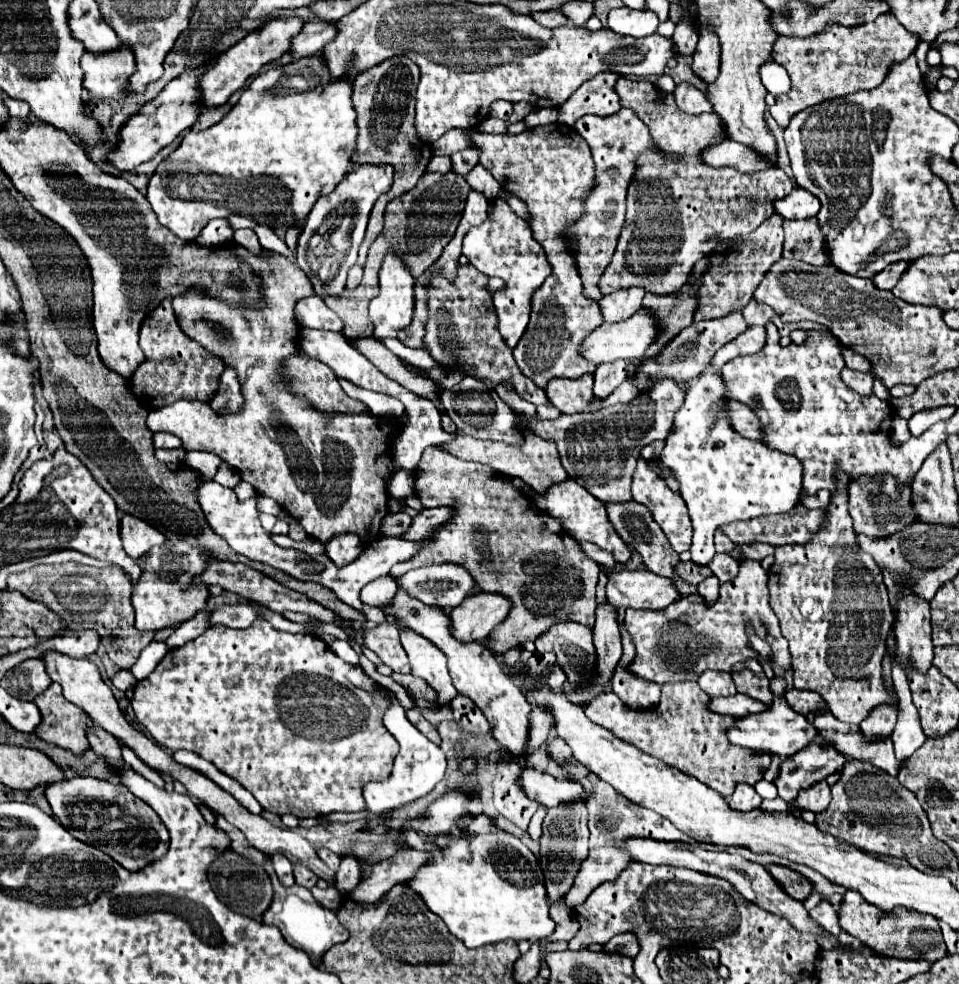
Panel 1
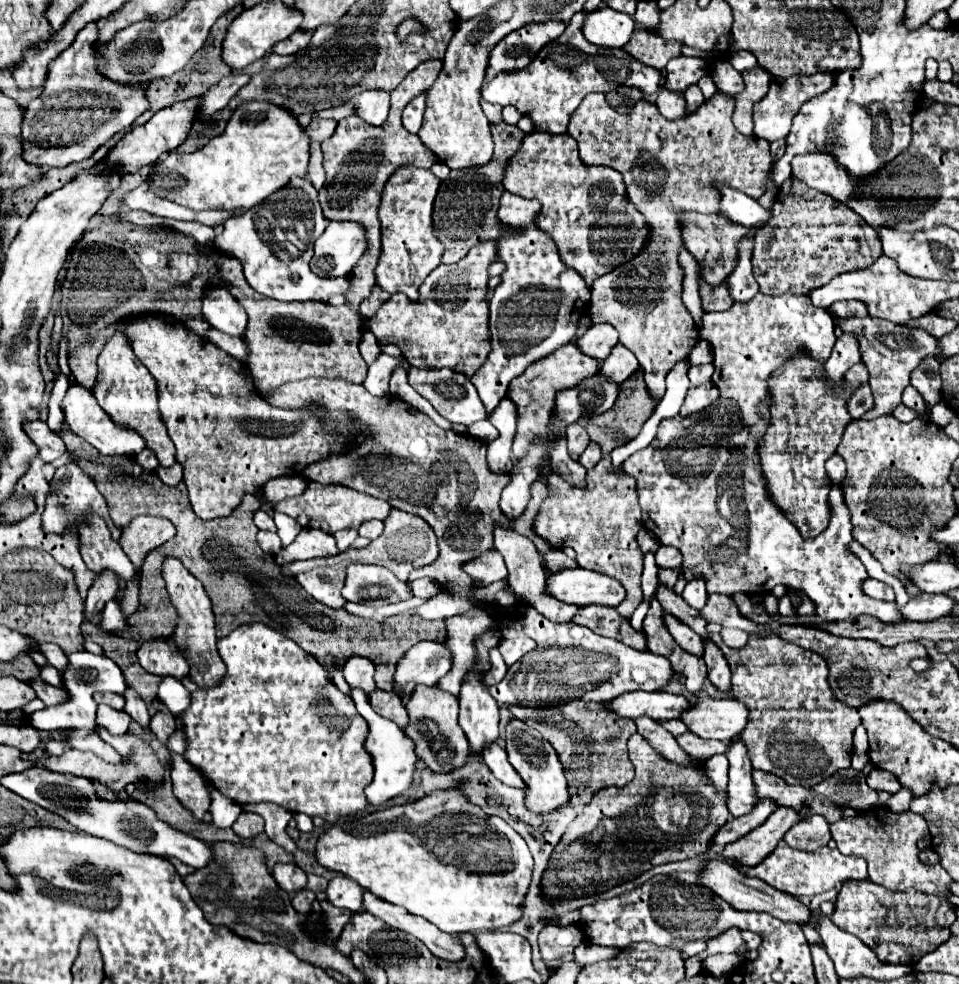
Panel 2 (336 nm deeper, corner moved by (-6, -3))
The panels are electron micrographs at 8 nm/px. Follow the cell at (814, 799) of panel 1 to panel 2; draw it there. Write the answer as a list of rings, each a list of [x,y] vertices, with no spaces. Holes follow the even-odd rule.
[[[810,816],[810,818],[804,818],[798,824],[794,824],[794,828],[790,828],[790,832],[786,832],[784,840],[790,848],[812,852],[830,842],[830,828],[828,828],[828,822],[824,816]]]

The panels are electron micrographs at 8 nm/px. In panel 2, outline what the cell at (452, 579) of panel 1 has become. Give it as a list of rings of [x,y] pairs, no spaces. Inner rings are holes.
[[[350,564],[346,568],[346,584],[342,596],[348,602],[366,606],[386,606],[410,598],[410,588],[382,566]]]

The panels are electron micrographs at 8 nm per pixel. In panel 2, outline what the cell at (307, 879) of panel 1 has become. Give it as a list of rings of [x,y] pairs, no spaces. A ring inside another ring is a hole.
[[[300,890],[300,892],[296,892],[296,894],[292,896],[292,906],[294,906],[294,910],[296,910],[298,914],[306,916],[306,914],[310,914],[314,900],[316,900],[316,894],[314,894],[314,892],[310,892],[310,890]]]

